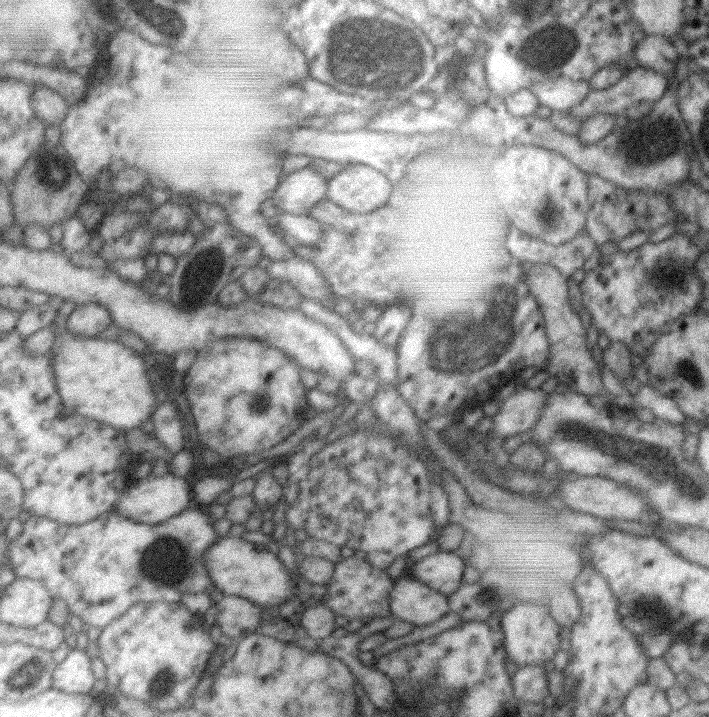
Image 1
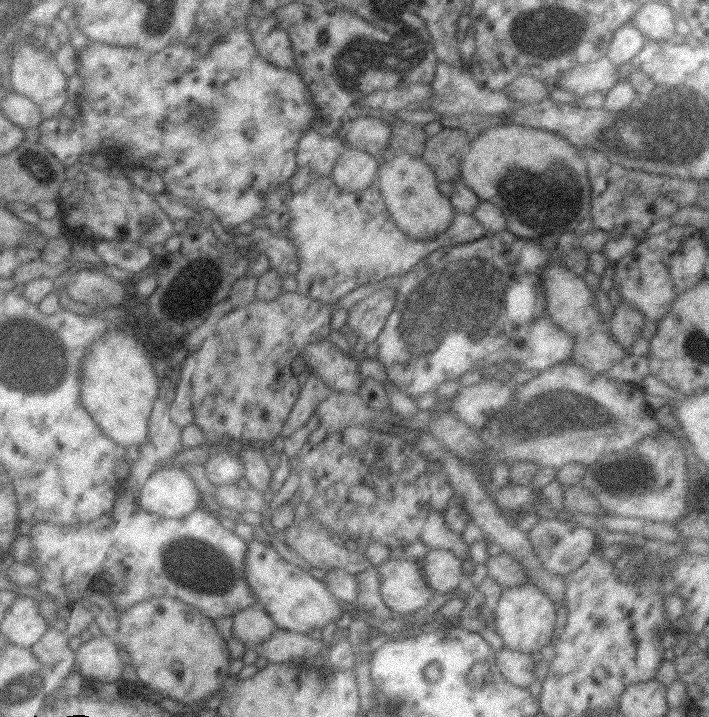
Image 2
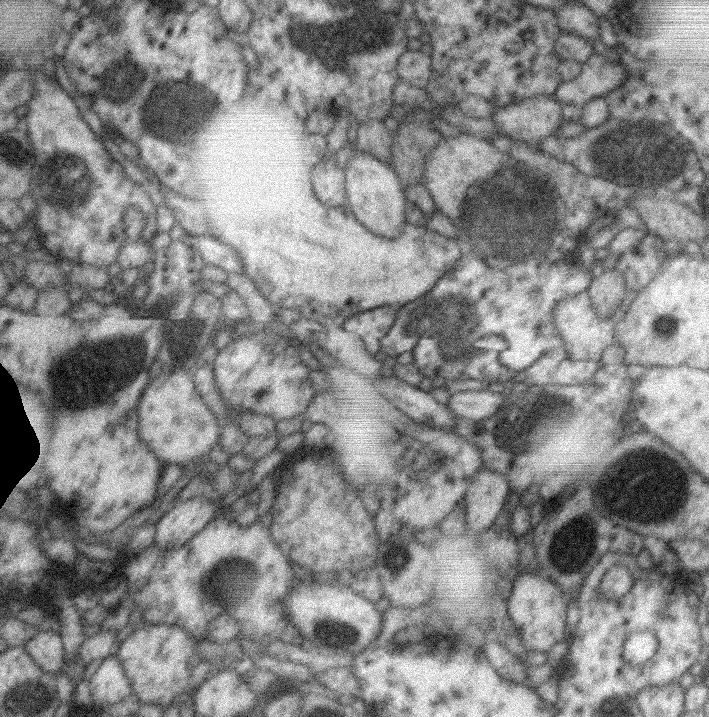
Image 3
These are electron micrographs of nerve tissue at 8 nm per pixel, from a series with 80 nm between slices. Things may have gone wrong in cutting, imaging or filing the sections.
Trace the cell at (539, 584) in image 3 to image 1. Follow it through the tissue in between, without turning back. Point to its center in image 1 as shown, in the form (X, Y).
(531, 636)

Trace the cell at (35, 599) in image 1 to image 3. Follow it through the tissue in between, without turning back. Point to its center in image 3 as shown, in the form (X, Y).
(47, 648)

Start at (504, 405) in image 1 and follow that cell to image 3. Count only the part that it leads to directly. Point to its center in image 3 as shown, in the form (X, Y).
(476, 406)

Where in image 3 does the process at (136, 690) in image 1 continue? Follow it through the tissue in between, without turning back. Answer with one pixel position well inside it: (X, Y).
(162, 659)

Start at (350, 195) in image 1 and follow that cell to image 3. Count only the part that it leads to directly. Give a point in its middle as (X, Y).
(330, 184)

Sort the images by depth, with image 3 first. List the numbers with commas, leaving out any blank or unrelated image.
3, 2, 1

